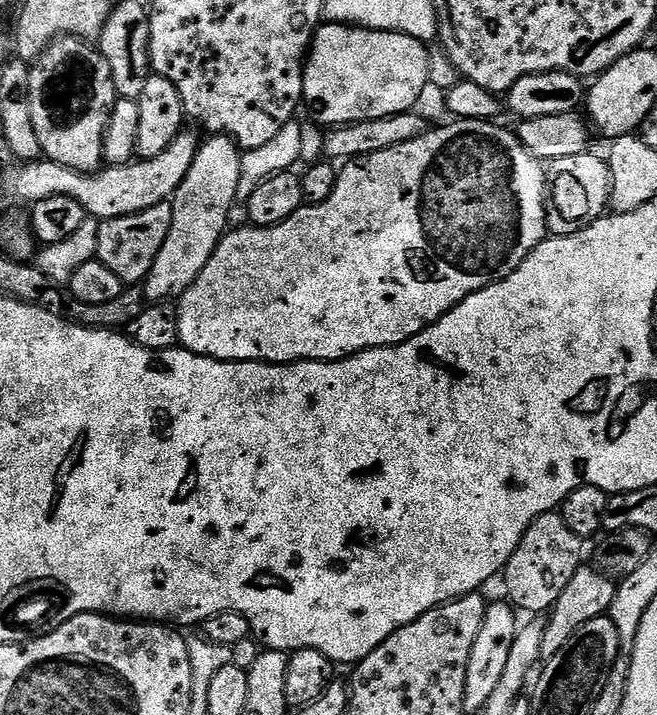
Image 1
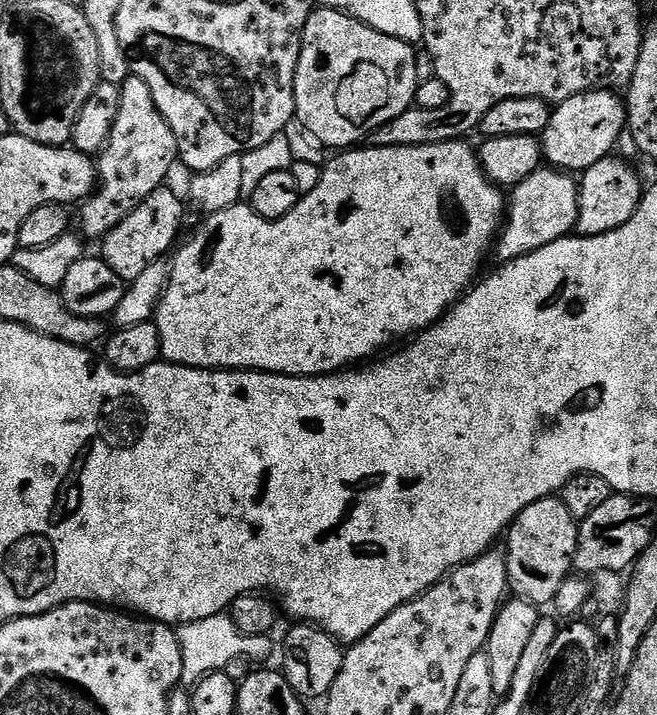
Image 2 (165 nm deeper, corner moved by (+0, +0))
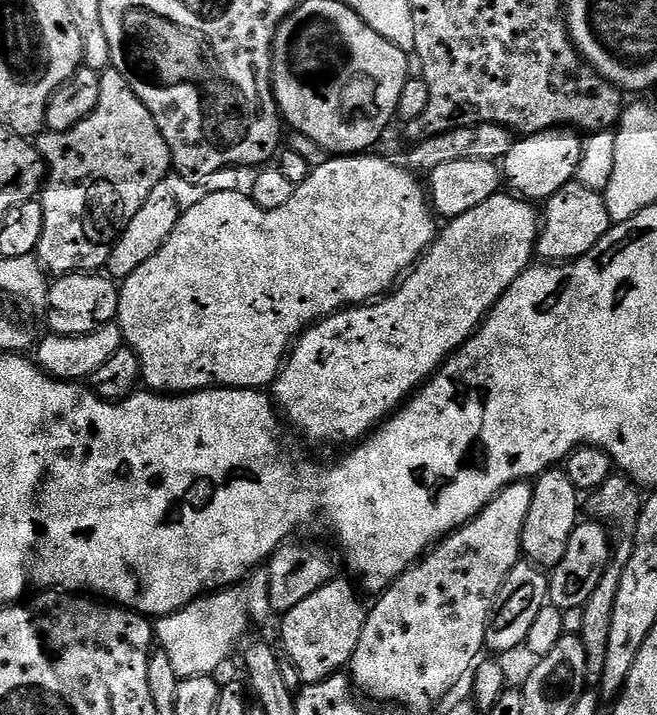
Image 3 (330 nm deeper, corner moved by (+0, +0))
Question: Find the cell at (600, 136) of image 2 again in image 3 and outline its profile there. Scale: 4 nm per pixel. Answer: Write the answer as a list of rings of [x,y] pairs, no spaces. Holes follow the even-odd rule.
[[[551,128],[533,136],[520,136],[502,161],[502,176],[507,187],[529,202],[547,202],[555,192],[562,190],[562,186],[577,179],[576,171],[584,156],[584,144],[579,138],[568,128]]]

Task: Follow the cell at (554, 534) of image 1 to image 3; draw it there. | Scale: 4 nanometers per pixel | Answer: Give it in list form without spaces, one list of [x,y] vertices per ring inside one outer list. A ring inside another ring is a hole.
[[[559,467],[548,469],[535,481],[530,502],[530,514],[526,514],[526,526],[522,530],[523,559],[541,570],[551,570],[562,562],[570,534],[576,529],[582,516],[582,500],[570,478]]]

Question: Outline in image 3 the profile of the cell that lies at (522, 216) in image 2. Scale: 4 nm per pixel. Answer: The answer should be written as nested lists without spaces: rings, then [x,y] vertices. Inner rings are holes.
[[[501,190],[496,195],[486,198],[482,206],[474,206],[474,210],[466,210],[466,214],[455,216],[447,221],[437,231],[436,241],[425,250],[418,263],[397,283],[391,292],[359,306],[349,306],[341,311],[335,312],[333,316],[328,316],[313,324],[311,328],[301,332],[296,337],[281,369],[276,375],[276,383],[271,385],[270,392],[274,397],[274,404],[277,409],[286,417],[287,423],[292,424],[308,440],[313,440],[316,444],[344,444],[347,440],[359,442],[365,436],[376,431],[425,380],[434,375],[440,365],[457,352],[465,342],[476,332],[484,317],[492,311],[494,305],[500,301],[502,294],[519,278],[526,269],[533,263],[536,256],[536,240],[540,237],[540,225],[542,216],[536,212],[529,201],[507,191]]]

